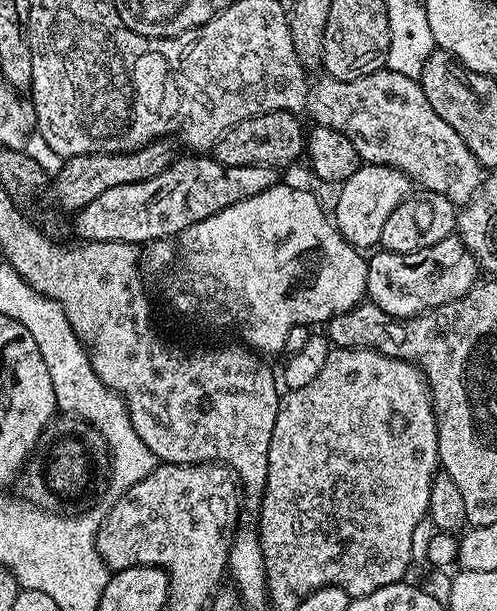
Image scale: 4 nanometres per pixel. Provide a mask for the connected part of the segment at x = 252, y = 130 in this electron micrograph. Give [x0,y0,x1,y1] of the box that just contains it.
[211,111,307,169]

